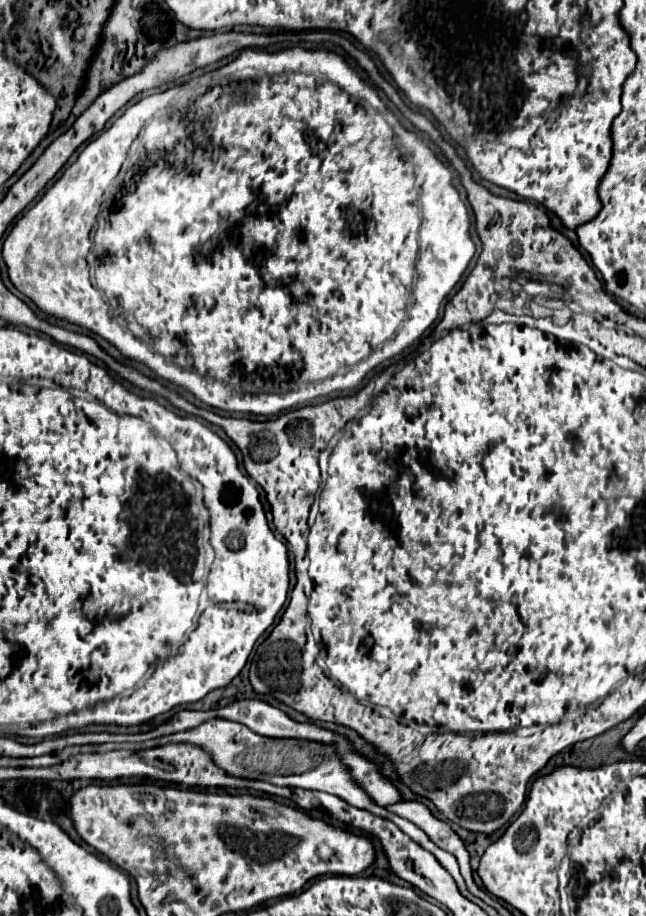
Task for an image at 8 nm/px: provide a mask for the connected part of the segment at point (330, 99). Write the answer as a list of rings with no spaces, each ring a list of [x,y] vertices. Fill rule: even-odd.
[[[294,46],[273,53],[246,49],[219,69],[207,73],[205,66],[173,83],[139,93],[111,118],[114,118],[113,125],[104,127],[100,135],[95,135],[97,139],[93,139],[81,151],[77,163],[65,169],[59,181],[55,181],[53,187],[43,193],[41,201],[29,207],[25,215],[21,215],[21,219],[15,223],[3,243],[1,257],[7,265],[7,273],[15,289],[27,295],[43,313],[65,319],[69,323],[79,323],[77,319],[81,319],[83,325],[79,327],[85,327],[107,339],[123,353],[123,357],[149,367],[157,377],[183,387],[209,407],[217,407],[229,413],[279,415],[285,409],[317,397],[325,397],[333,391],[349,391],[359,387],[377,365],[401,354],[417,337],[421,337],[427,327],[431,327],[431,323],[439,317],[441,303],[457,285],[475,255],[475,243],[469,233],[469,213],[453,182],[453,178],[459,174],[443,156],[441,160],[441,157],[431,151],[428,140],[409,133],[403,127],[379,97],[378,89],[363,81],[359,71],[351,63],[327,49],[313,51]],[[89,249],[95,253],[95,279],[91,279],[95,289],[89,281],[89,265],[86,259]],[[415,261],[419,279],[415,283],[415,303],[411,303],[407,313],[407,303],[411,301],[411,285],[415,281]]]

